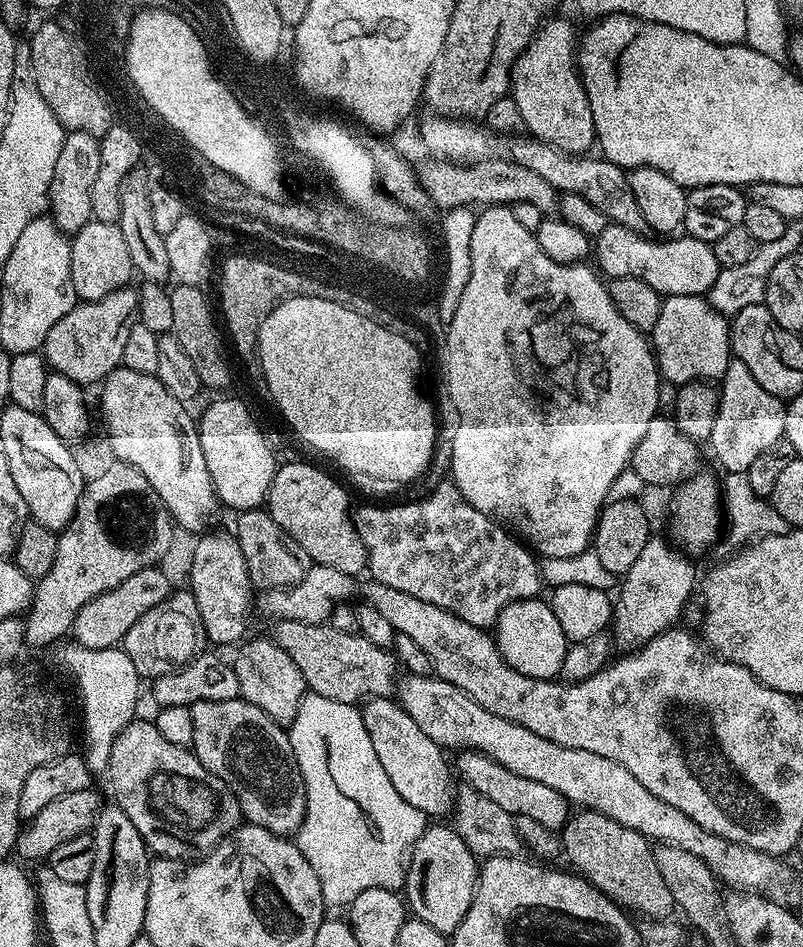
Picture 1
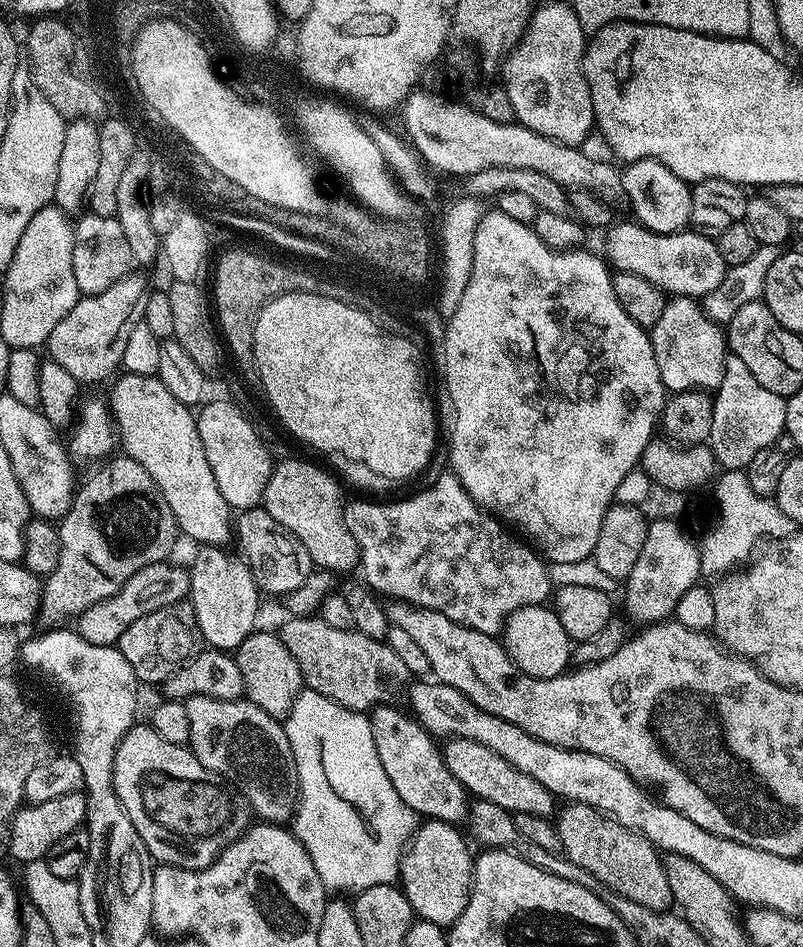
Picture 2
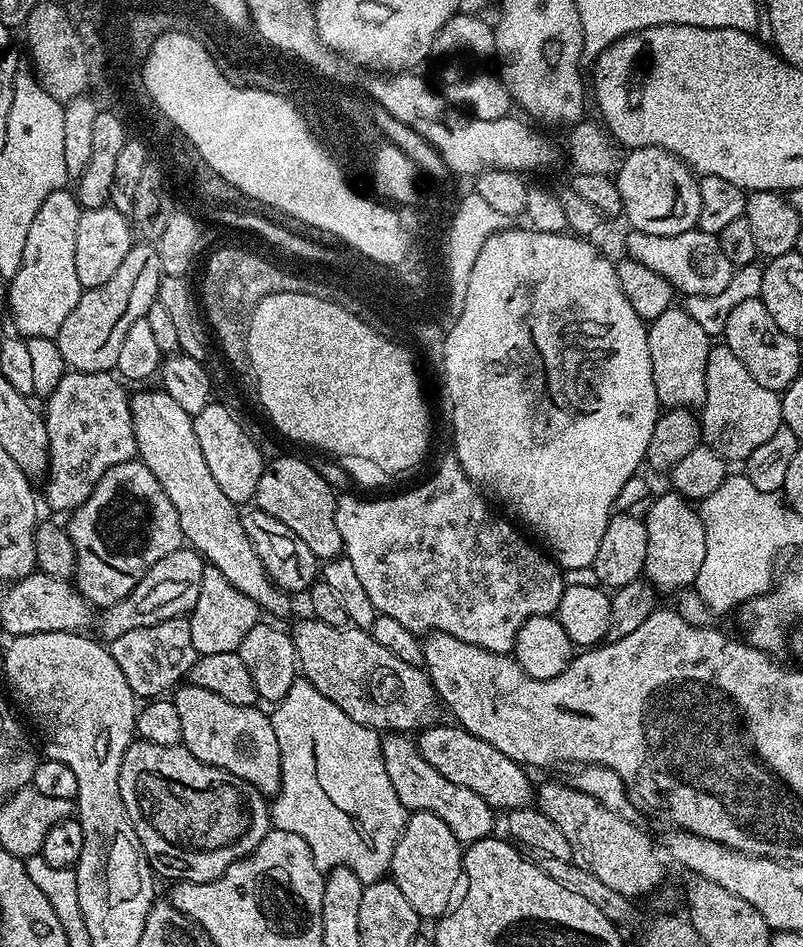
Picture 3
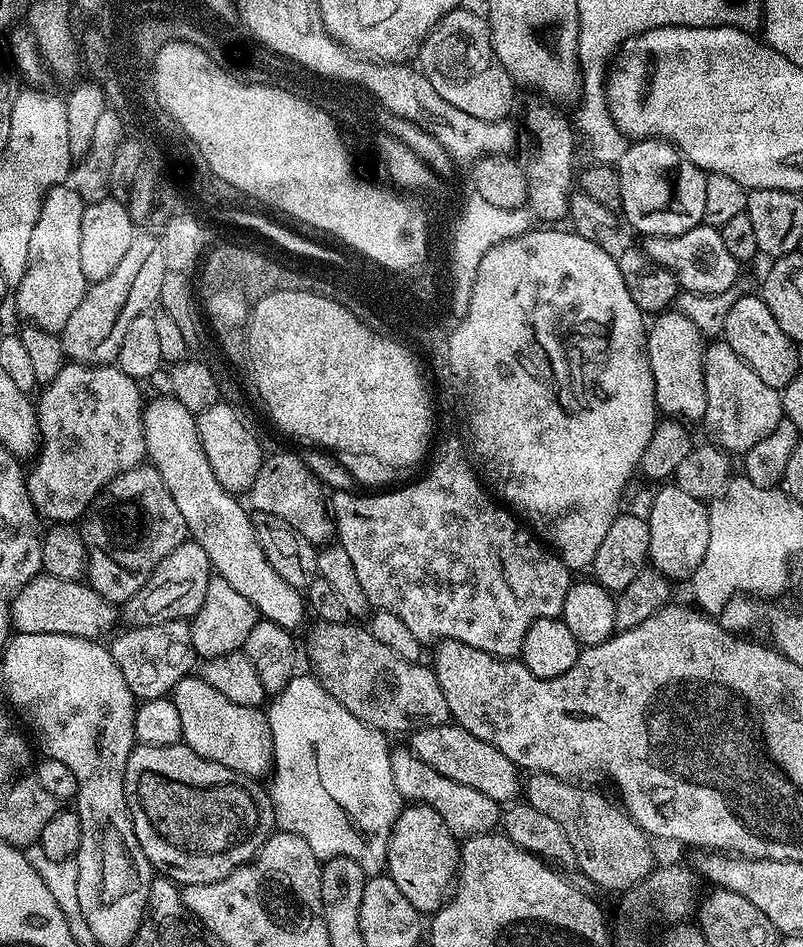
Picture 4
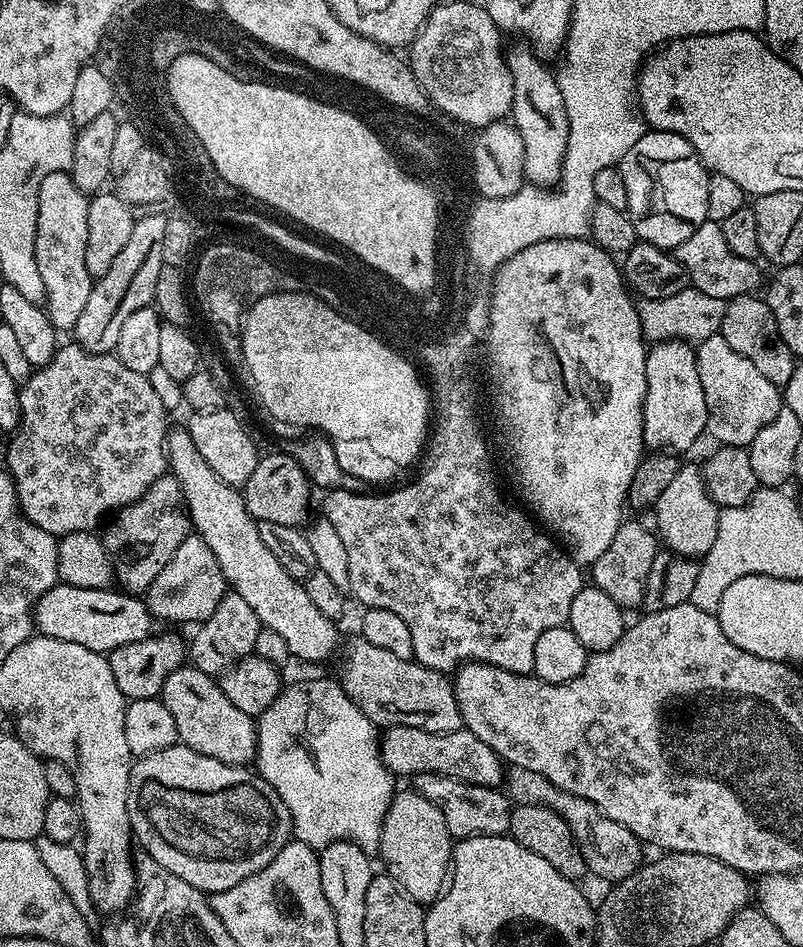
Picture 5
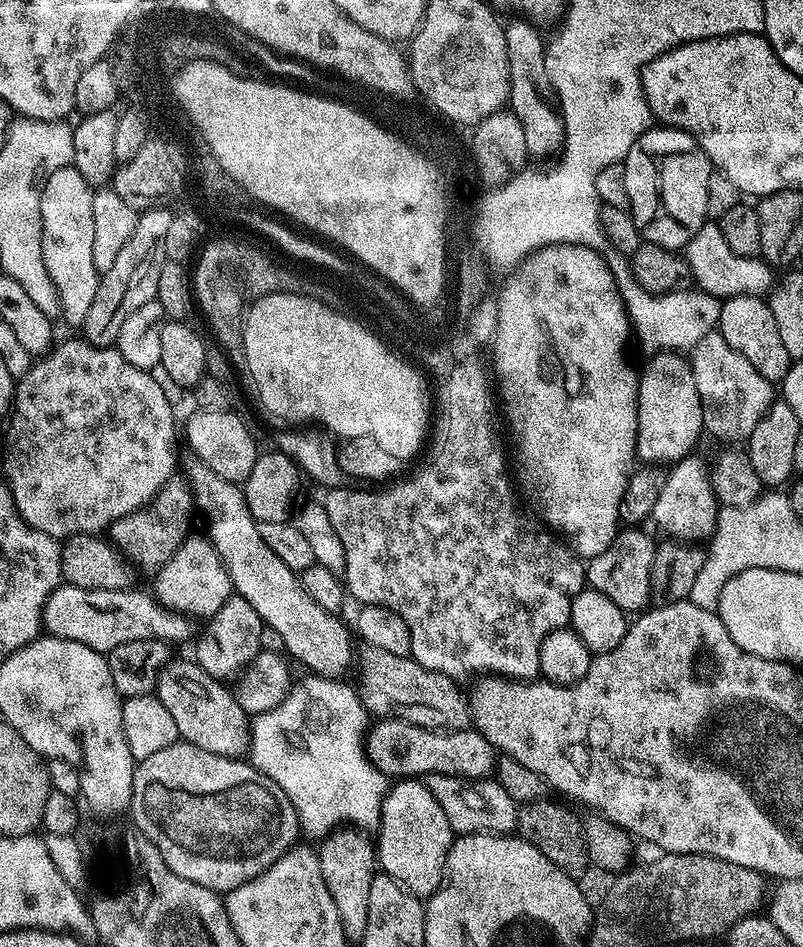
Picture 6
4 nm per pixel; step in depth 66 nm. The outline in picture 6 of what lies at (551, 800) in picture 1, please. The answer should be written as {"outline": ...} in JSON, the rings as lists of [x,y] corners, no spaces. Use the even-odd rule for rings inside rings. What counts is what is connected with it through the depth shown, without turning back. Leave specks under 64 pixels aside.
{"outline":[[[391,718],[377,719],[362,741],[369,763],[389,778],[423,778],[433,772],[459,776],[465,781],[482,780],[493,775],[498,755],[491,742],[478,731],[442,732]]]}

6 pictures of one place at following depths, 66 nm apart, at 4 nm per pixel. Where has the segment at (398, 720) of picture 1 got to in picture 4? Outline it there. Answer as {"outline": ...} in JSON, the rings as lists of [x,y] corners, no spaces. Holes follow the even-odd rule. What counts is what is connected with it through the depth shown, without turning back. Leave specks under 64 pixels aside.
{"outline":[[[398,750],[392,752],[392,773],[394,786],[398,786],[398,794],[405,801],[430,806],[446,822],[453,836],[461,841],[471,836],[486,836],[495,833],[502,824],[502,804],[494,798],[486,798],[486,794],[478,794],[478,790],[470,790],[470,786],[462,786],[462,782],[454,782],[438,770],[426,766],[411,751]]]}

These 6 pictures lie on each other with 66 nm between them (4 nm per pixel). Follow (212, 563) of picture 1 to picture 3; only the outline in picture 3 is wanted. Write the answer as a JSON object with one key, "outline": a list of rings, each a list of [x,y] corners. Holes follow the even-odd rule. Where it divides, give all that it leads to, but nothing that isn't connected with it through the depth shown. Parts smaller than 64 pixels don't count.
{"outline":[[[205,567],[202,574],[202,591],[198,594],[198,602],[192,607],[187,617],[190,626],[190,638],[194,638],[194,646],[201,656],[206,654],[226,654],[235,652],[242,646],[242,638],[254,630],[261,619],[261,609],[242,594],[217,568]]]}

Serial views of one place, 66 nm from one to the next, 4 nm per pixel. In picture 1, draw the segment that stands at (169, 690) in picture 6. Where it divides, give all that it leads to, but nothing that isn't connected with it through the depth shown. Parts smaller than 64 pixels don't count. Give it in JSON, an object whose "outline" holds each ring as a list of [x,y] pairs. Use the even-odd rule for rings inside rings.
{"outline":[[[242,698],[226,702],[198,702],[191,705],[194,718],[194,738],[191,747],[204,769],[225,789],[232,791],[243,819],[270,830],[275,836],[291,837],[299,832],[306,814],[306,790],[294,750],[288,741],[288,733],[281,725],[274,723],[258,706]]]}

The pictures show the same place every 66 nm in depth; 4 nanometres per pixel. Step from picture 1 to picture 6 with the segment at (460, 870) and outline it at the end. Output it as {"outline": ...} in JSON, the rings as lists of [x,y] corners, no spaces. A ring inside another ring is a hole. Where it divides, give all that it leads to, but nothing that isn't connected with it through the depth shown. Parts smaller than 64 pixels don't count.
{"outline":[[[400,778],[389,787],[380,807],[380,826],[374,836],[379,867],[410,894],[421,898],[434,895],[446,879],[444,863],[454,833],[434,794],[416,778]]]}

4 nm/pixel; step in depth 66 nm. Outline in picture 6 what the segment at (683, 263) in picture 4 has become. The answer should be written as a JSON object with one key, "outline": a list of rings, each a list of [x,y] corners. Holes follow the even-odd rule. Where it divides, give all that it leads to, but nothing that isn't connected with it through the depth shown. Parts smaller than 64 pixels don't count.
{"outline":[[[705,222],[690,238],[690,242],[683,249],[682,255],[688,261],[692,270],[694,284],[699,291],[709,292],[717,298],[729,296],[758,296],[767,297],[773,291],[772,275],[774,269],[767,260],[760,256],[743,256],[734,254],[726,238],[722,238],[722,230],[719,223]]]}

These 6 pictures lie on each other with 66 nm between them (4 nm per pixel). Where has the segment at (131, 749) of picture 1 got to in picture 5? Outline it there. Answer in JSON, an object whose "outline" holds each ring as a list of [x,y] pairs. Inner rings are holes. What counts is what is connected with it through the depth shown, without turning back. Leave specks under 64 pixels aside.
{"outline":[[[179,742],[166,750],[154,750],[154,754],[141,756],[133,763],[128,813],[135,843],[139,847],[141,844],[158,866],[166,866],[170,874],[205,894],[225,892],[258,874],[274,862],[278,850],[294,836],[290,810],[286,810],[286,802],[282,802],[270,782],[247,767],[218,762],[218,758],[198,754],[198,750]]]}

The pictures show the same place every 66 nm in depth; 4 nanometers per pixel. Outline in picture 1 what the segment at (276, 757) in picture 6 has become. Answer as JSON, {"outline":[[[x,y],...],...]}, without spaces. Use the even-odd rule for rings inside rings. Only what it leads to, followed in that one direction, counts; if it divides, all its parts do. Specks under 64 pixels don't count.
{"outline":[[[308,694],[298,706],[298,714],[287,733],[306,790],[306,814],[294,842],[302,850],[306,862],[314,866],[314,874],[318,874],[325,905],[347,906],[367,888],[403,889],[406,857],[424,832],[426,817],[422,810],[406,802],[406,798],[394,790],[394,782],[386,778],[386,770],[382,770],[382,762],[378,762],[378,754],[374,754],[370,734],[366,734],[361,709],[355,704]]]}

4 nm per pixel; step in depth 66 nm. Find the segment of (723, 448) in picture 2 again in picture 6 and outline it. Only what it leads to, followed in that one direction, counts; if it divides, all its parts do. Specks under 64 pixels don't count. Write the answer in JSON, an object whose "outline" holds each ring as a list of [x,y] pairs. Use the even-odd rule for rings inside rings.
{"outline":[[[719,330],[706,333],[690,349],[690,363],[694,374],[694,386],[698,386],[698,398],[702,402],[704,432],[722,440],[747,441],[749,434],[762,422],[762,414],[774,399],[773,381],[762,378]]]}

